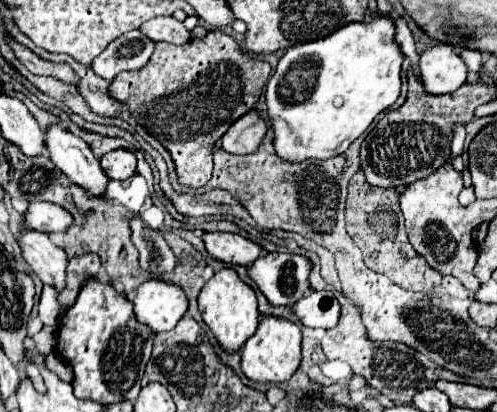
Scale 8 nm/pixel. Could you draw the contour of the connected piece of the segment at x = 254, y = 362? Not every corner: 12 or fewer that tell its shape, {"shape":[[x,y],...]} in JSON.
{"shape":[[263,317],[241,351],[255,383],[283,383],[301,365],[295,323]]}

